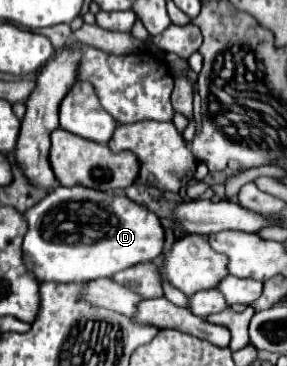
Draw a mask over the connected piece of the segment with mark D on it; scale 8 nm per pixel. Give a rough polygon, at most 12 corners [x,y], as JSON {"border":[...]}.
{"border":[[54,188],[24,212],[40,282],[110,278],[162,254],[126,196]]}

